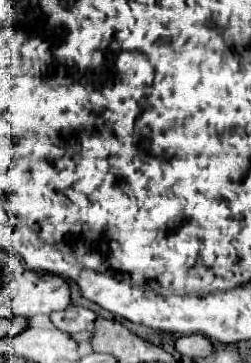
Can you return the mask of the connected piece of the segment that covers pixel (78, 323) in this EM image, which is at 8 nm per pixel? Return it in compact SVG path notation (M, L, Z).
M70 305L64 311L52 313L52 321L56 327L68 331L68 333L80 333L88 331L96 323L96 313L82 305Z

